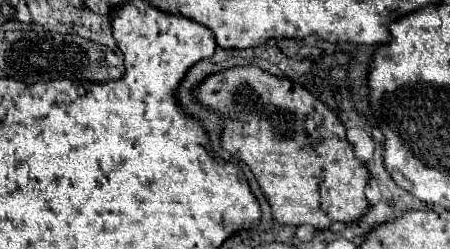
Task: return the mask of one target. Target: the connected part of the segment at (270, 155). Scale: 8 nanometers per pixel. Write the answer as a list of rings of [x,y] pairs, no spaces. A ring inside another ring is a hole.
[[[249,65],[209,75],[195,93],[205,107],[221,111],[221,145],[237,153],[237,157],[249,165],[261,191],[269,199],[275,221],[289,225],[309,223],[315,229],[329,229],[337,221],[351,223],[367,213],[369,203],[365,199],[365,187],[371,179],[367,173],[369,169],[365,161],[355,157],[341,119],[309,91],[289,79],[279,79]],[[317,109],[323,109],[323,139],[317,141],[315,149],[305,129],[305,119]],[[337,121],[339,135],[335,127],[331,127]]]

